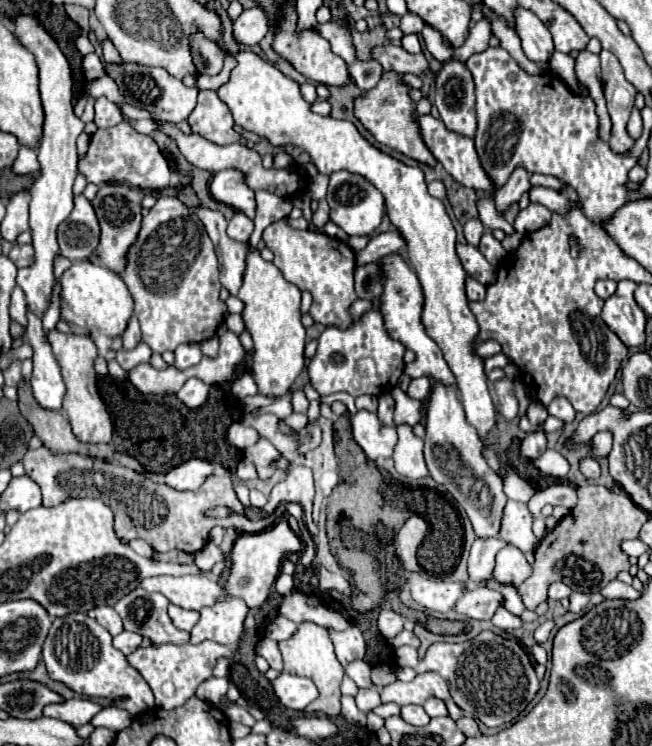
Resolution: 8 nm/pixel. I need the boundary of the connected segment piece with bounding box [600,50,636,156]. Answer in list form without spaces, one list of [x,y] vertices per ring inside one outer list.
[[[602,50],[600,58],[602,58],[602,88],[612,118],[612,138],[608,144],[612,152],[628,156],[634,146],[634,140],[626,134],[626,122],[634,106],[636,88],[624,78],[624,70],[610,50]]]

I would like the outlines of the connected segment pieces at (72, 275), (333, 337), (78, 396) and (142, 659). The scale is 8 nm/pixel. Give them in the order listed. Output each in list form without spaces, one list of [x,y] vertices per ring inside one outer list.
[[[82,260],[72,264],[64,272],[60,282],[62,282],[62,318],[66,322],[80,326],[94,340],[102,334],[106,334],[108,338],[116,338],[124,334],[134,310],[134,300],[128,286],[122,282],[122,278],[116,272],[100,264]]]
[[[374,308],[358,318],[350,330],[330,326],[320,334],[318,352],[308,364],[310,382],[320,396],[336,392],[348,392],[350,396],[380,396],[384,392],[390,392],[396,386],[396,380],[402,376],[404,352],[404,344],[390,338],[388,330],[384,328],[382,312]]]
[[[50,330],[48,342],[54,350],[54,356],[60,364],[62,378],[66,384],[64,394],[64,412],[76,432],[76,438],[82,442],[110,442],[112,440],[112,420],[106,410],[104,400],[98,394],[94,362],[98,358],[98,348],[90,336],[76,336],[76,334],[62,334],[58,330]]]
[[[204,640],[200,644],[150,644],[146,648],[138,648],[136,652],[128,654],[128,662],[144,676],[144,680],[150,684],[156,706],[158,708],[178,708],[188,700],[188,696],[194,696],[196,686],[212,676],[212,664],[216,658],[232,656],[232,648],[222,646],[212,640]]]

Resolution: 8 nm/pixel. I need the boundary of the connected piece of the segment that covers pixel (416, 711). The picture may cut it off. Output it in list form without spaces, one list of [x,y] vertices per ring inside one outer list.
[[[402,706],[400,718],[412,726],[426,726],[430,722],[430,716],[424,712],[422,706]]]

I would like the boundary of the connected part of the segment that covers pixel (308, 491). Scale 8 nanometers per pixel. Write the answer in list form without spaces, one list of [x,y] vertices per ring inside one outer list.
[[[292,466],[282,482],[272,488],[270,500],[264,511],[272,514],[281,503],[298,502],[308,522],[312,522],[312,500],[314,500],[314,484],[312,484],[312,470],[306,466]]]

